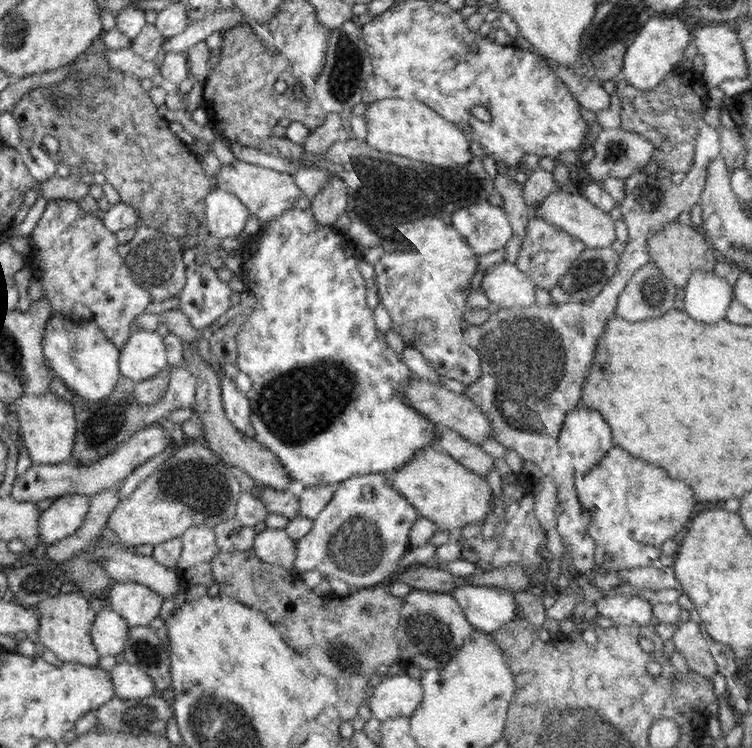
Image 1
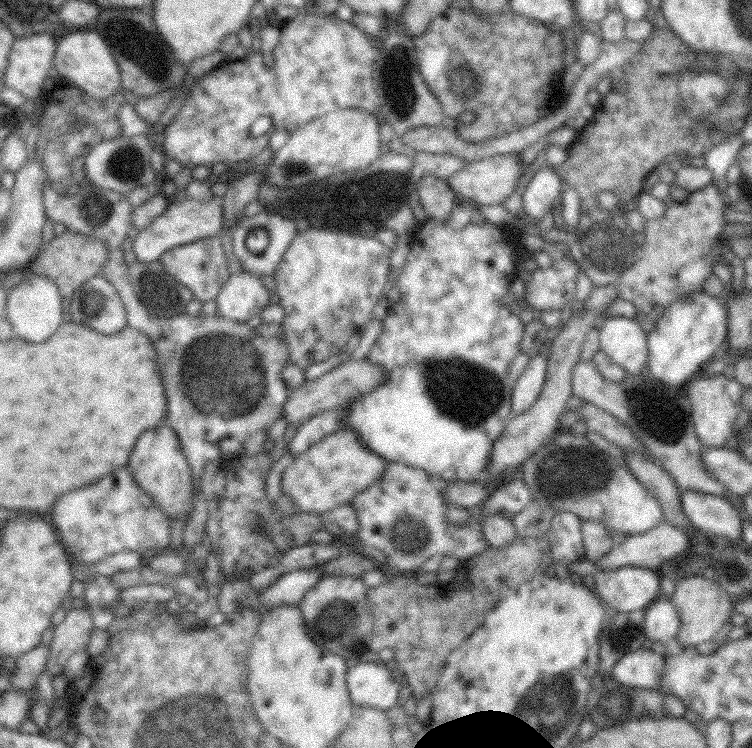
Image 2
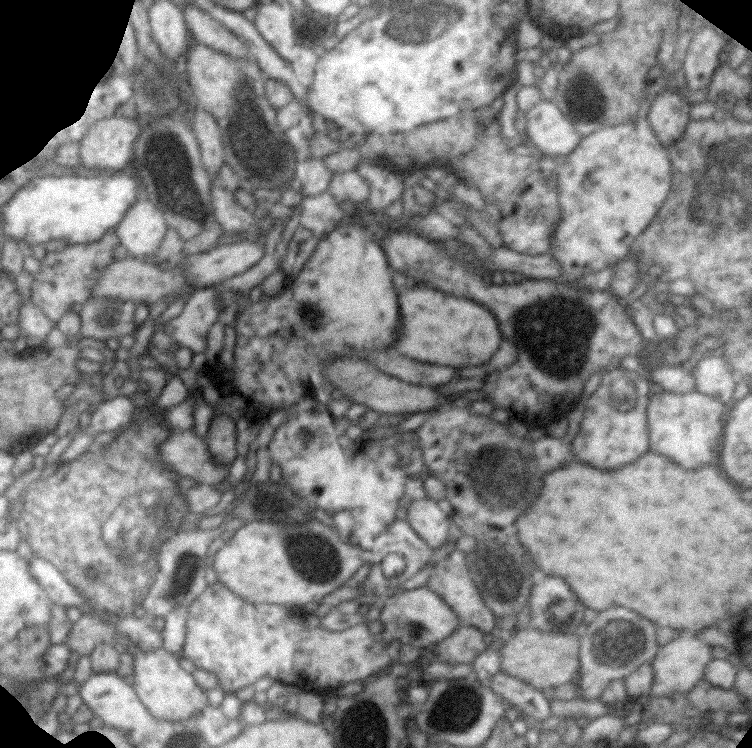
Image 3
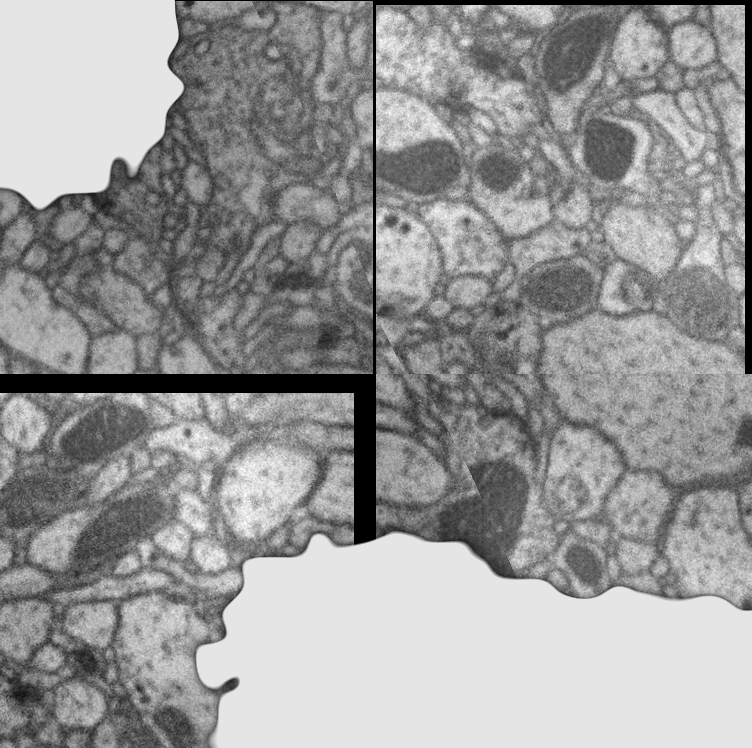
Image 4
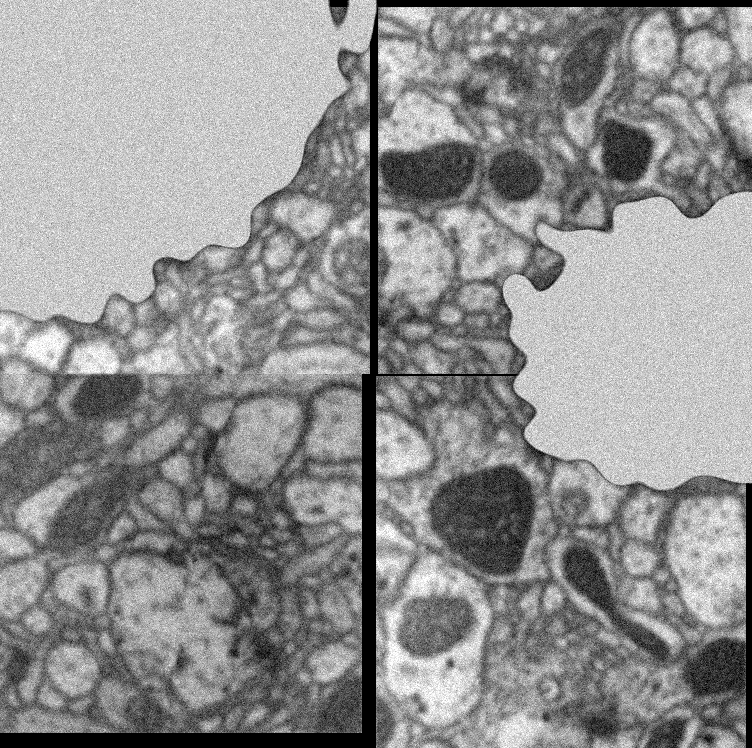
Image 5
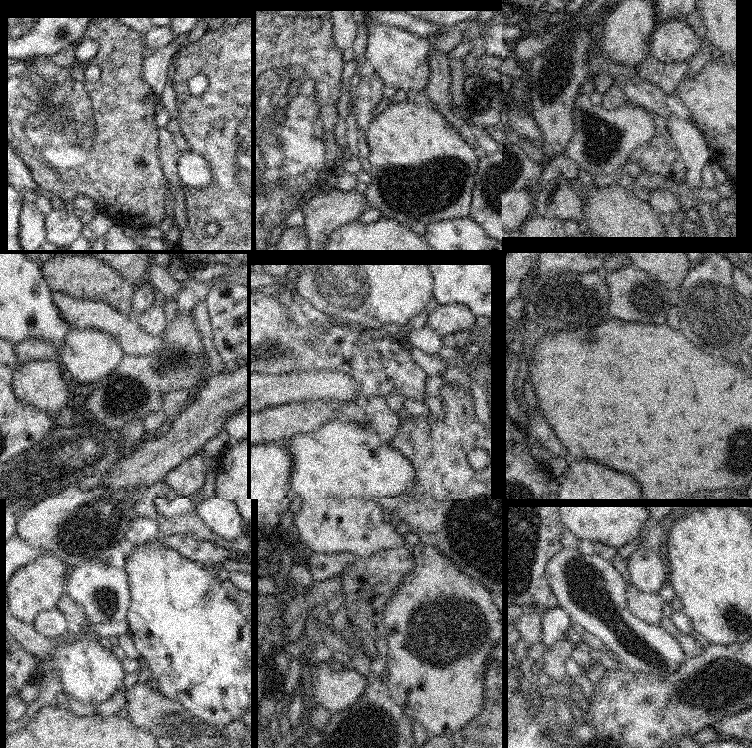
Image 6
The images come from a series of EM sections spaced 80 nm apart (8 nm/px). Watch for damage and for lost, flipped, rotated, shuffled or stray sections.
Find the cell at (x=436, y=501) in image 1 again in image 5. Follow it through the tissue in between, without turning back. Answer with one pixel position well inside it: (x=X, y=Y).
(x=346, y=424)

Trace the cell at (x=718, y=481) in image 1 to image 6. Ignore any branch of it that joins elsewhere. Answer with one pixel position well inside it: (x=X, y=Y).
(x=637, y=396)

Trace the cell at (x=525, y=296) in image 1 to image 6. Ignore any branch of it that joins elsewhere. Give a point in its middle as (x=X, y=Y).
(x=446, y=319)

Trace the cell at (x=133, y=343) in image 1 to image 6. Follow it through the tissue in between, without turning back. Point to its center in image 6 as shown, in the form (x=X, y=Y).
(x=90, y=355)

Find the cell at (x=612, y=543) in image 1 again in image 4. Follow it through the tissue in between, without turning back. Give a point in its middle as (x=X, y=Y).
(x=636, y=507)

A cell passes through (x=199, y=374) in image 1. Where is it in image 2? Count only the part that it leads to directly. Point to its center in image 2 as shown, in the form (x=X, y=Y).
(x=523, y=435)

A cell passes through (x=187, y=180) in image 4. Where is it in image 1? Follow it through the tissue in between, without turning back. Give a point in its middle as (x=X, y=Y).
(x=226, y=215)

